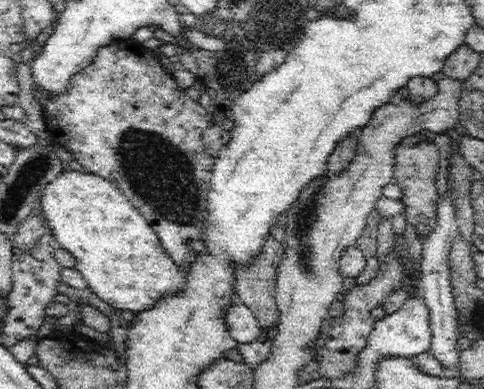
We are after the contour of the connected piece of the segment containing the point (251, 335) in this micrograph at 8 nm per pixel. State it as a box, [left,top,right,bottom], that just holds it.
[225,300,262,344]

